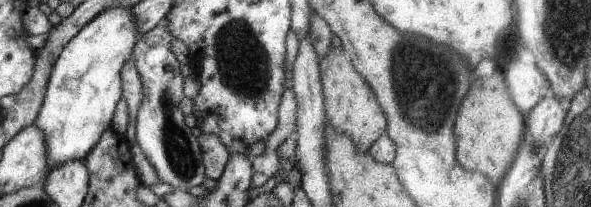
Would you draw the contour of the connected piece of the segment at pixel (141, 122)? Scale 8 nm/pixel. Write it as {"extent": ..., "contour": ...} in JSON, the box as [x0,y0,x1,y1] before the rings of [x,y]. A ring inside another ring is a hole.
{"extent":[130,22,206,191],"contour":[[[159,22],[151,30],[141,33],[133,45],[131,57],[141,78],[143,98],[131,121],[130,132],[153,167],[159,182],[188,191],[193,186],[201,186],[206,176],[198,138],[193,137],[191,129],[183,123],[184,115],[179,110],[184,78],[179,72],[179,62],[171,52],[170,42],[173,42],[173,37],[169,34],[167,24]]]}

